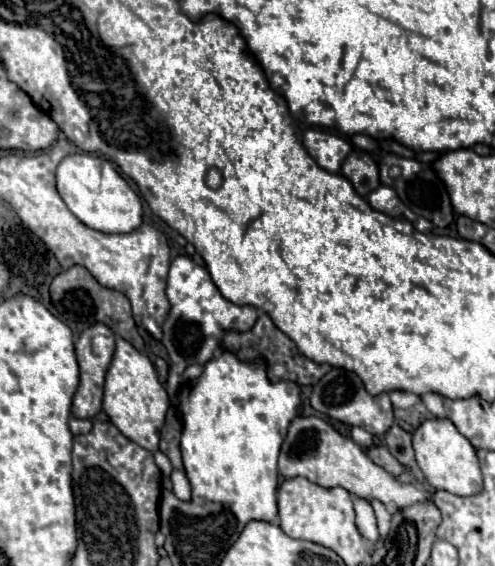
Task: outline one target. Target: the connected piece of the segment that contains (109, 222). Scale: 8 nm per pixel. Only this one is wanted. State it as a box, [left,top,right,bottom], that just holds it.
[56,152,142,234]

